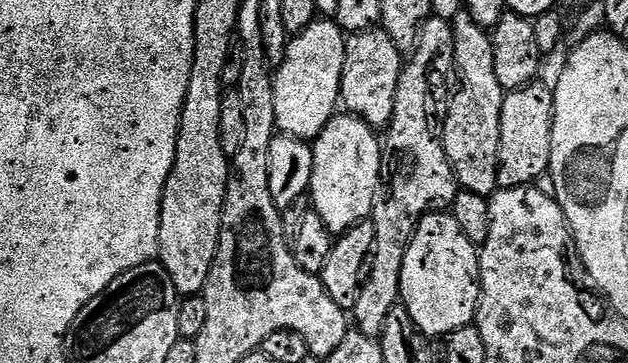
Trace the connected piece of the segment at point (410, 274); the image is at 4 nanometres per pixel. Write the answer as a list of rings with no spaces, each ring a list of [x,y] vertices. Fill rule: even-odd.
[[[449,213],[426,215],[420,221],[401,269],[399,298],[417,329],[428,337],[442,337],[453,329],[472,326],[479,310],[479,251],[461,233]]]

